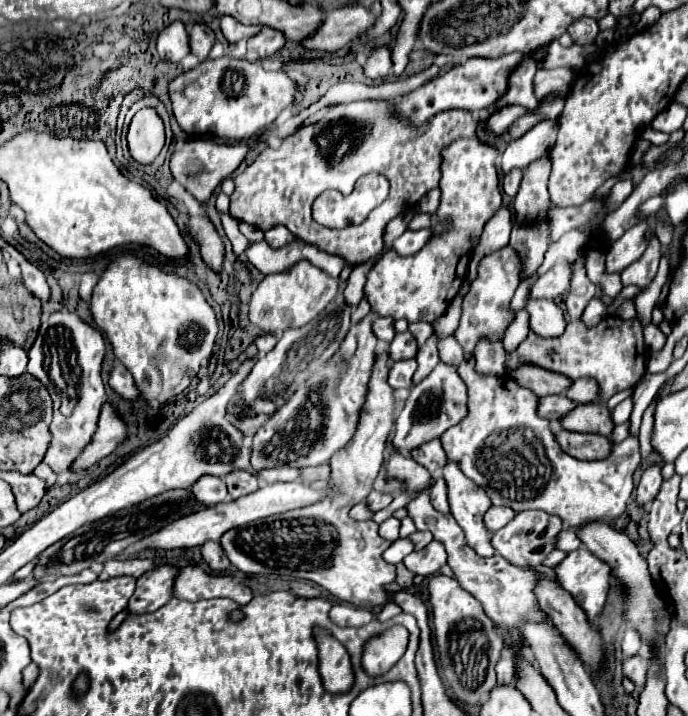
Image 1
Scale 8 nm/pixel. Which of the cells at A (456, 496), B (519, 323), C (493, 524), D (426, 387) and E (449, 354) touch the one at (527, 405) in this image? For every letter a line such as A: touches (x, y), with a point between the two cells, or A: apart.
A: touches (472, 480)
B: apart
C: touches (505, 505)
D: touches (466, 402)
E: touches (461, 361)

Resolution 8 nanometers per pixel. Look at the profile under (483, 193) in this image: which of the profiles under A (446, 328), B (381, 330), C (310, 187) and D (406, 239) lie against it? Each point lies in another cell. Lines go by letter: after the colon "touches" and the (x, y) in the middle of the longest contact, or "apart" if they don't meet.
A: touches (451, 301)
B: touches (387, 316)
C: touches (442, 152)
D: touches (412, 254)

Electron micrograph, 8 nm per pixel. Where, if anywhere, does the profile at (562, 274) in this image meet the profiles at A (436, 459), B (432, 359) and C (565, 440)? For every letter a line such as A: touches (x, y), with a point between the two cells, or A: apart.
A: apart
B: apart
C: apart

